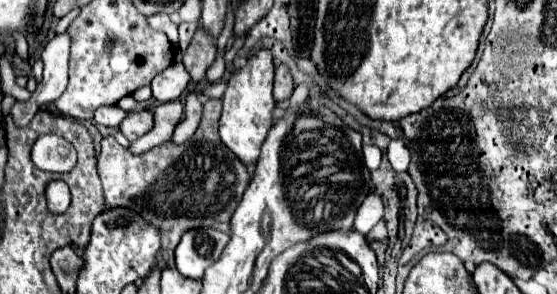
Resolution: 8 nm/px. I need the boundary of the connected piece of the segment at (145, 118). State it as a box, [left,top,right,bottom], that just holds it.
[118,111,154,141]

